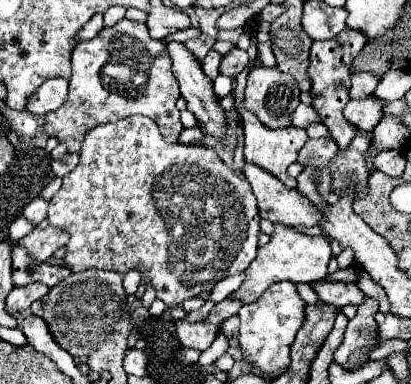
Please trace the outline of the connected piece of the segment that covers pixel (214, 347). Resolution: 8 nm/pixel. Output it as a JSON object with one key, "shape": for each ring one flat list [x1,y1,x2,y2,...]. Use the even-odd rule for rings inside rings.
{"shape":[[218,334,216,340,200,354,200,360,198,360,198,362,200,362,202,366,210,366,210,364,212,364,216,358,220,358,226,350,228,350,228,342,226,342,226,338,222,338,222,334]]}

